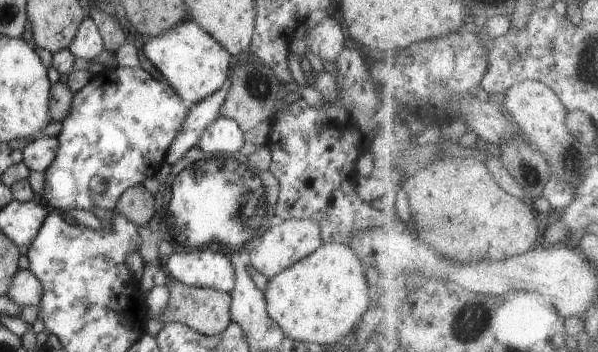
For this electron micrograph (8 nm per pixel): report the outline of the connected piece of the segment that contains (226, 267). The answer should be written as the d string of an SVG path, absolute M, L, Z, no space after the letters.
M213 247L197 248L190 251L177 250L162 261L165 273L189 287L211 288L230 293L235 285L235 267L226 254L220 254Z

